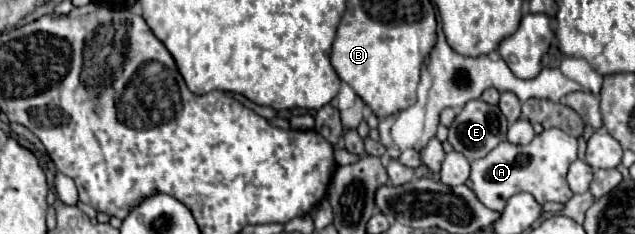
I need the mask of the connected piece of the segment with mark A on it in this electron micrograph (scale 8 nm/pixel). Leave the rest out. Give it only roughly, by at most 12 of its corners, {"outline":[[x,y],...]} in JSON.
{"outline":[[559,128],[501,142],[471,162],[467,186],[501,212],[529,192],[565,204],[577,140]]}

